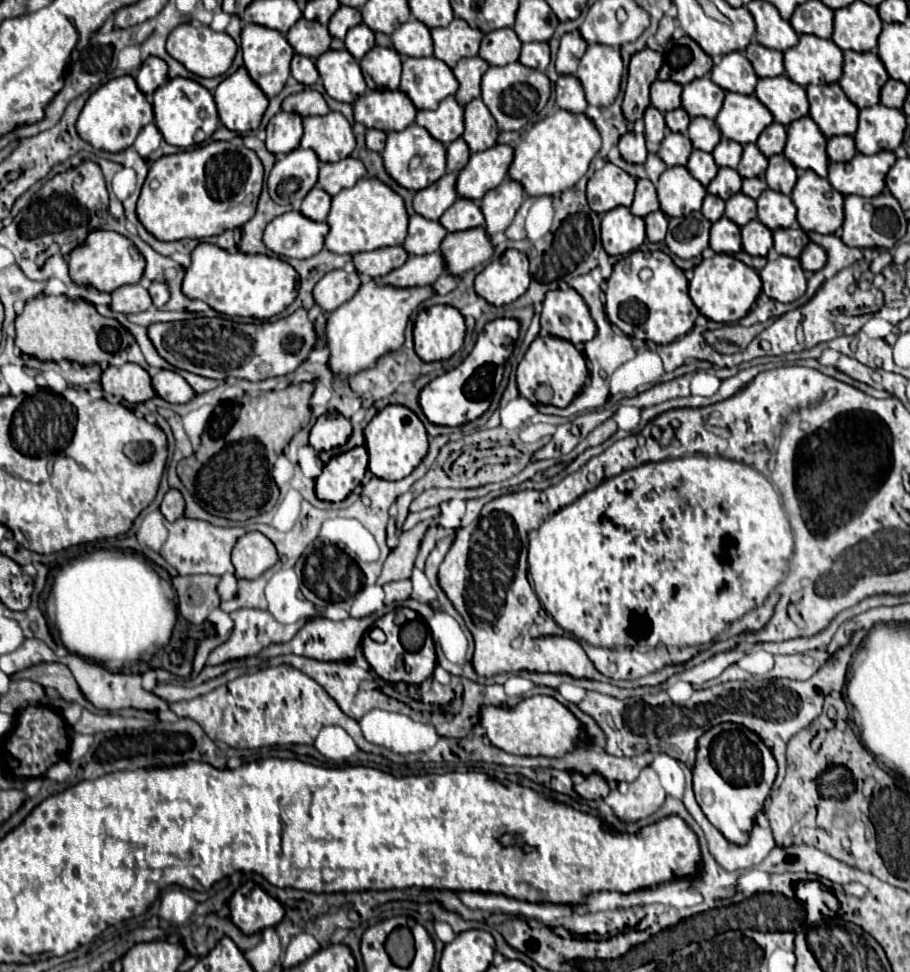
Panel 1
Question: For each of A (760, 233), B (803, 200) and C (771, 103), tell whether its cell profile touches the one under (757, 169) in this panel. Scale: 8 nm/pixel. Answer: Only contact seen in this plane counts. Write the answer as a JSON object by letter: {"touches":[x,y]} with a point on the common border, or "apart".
{"A":"apart","B":"apart","C":"apart"}

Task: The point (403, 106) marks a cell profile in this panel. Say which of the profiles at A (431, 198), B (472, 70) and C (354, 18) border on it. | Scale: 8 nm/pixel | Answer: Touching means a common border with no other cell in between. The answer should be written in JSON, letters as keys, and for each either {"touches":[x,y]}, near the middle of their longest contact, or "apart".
{"A":"apart","B":"apart","C":"apart"}

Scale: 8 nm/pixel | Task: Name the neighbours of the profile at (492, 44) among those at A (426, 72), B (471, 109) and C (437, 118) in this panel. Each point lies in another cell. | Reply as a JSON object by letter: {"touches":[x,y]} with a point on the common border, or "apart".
{"A":"apart","B":"apart","C":"apart"}

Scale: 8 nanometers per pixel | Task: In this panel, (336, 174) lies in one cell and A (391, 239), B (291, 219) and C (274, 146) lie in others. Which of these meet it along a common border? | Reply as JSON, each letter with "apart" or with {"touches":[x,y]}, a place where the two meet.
{"A":{"touches":[349,187]},"B":"apart","C":"apart"}

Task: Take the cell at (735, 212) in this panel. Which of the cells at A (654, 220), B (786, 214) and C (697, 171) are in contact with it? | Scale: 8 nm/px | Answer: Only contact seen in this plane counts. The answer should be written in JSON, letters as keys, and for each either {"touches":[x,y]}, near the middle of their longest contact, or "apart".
{"A":"apart","B":{"touches":[756,208]},"C":"apart"}

